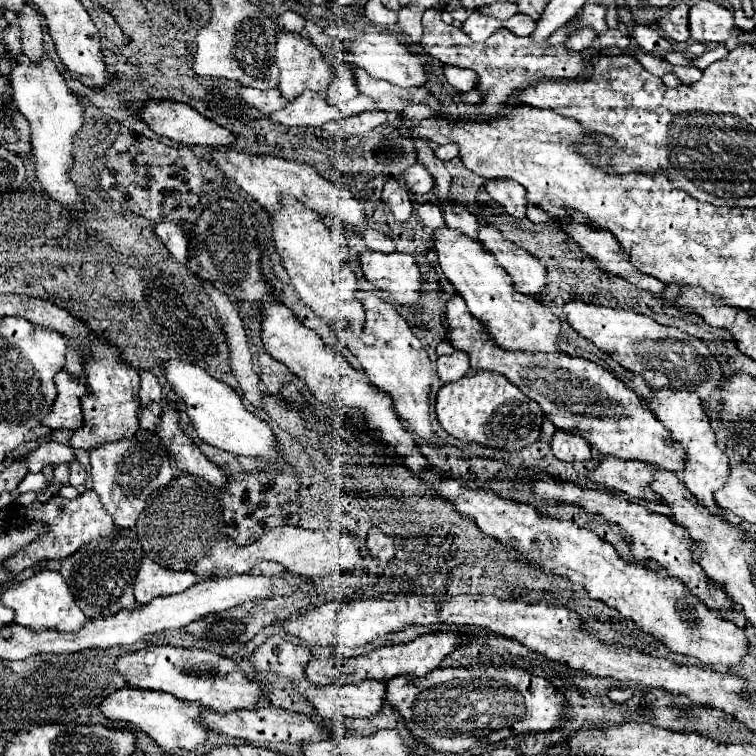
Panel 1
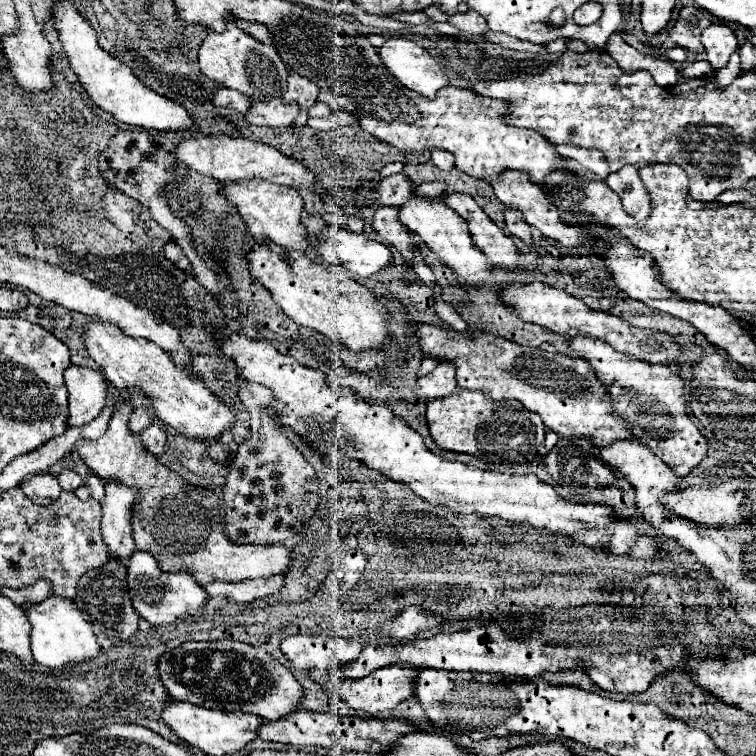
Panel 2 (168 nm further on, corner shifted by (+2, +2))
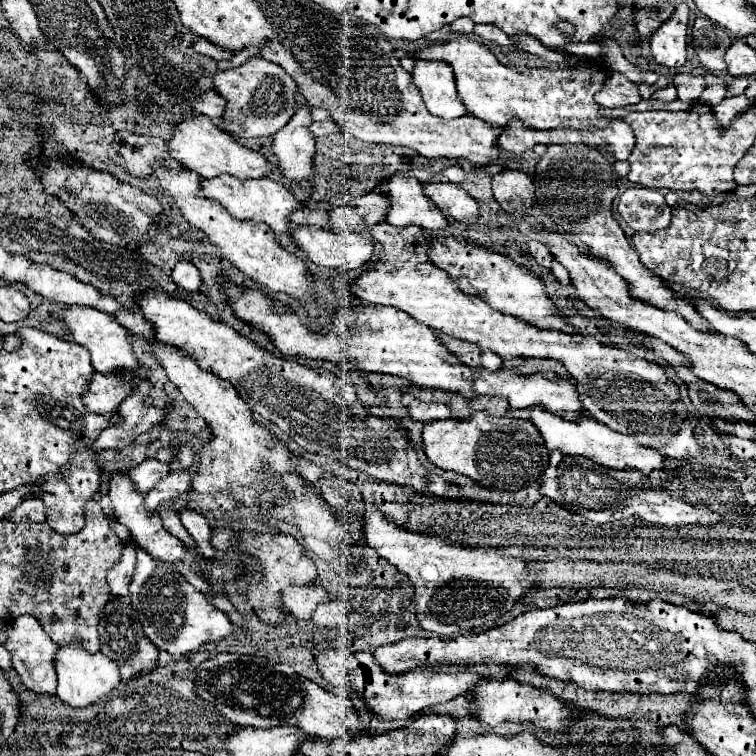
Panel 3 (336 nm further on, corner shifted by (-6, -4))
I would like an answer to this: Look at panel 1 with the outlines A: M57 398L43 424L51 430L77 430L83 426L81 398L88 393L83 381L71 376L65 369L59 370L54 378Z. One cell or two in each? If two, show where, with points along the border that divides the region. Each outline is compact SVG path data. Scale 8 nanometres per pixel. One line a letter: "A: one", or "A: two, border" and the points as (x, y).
A: one

